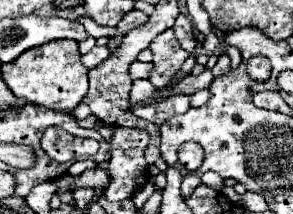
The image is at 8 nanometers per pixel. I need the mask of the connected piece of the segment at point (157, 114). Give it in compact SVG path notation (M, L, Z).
M133 80L129 102L133 108L131 112L135 116L141 116L141 118L151 120L157 126L161 126L169 116L187 112L191 96L181 94L181 92L163 96L161 88L155 88L149 80Z

